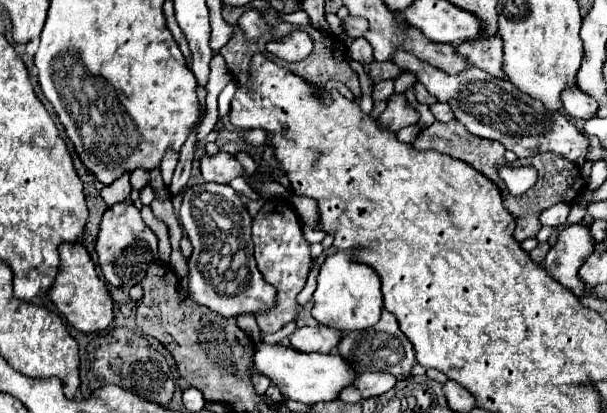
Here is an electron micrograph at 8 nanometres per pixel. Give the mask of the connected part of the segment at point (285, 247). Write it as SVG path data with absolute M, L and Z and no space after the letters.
M270 199L264 209L256 215L252 225L252 241L254 241L254 257L258 263L260 273L264 279L278 289L278 305L272 313L258 315L258 325L262 333L276 333L288 321L298 317L296 311L296 295L304 289L306 277L310 273L312 257L310 257L310 243L302 235L300 221L294 209L282 199Z

